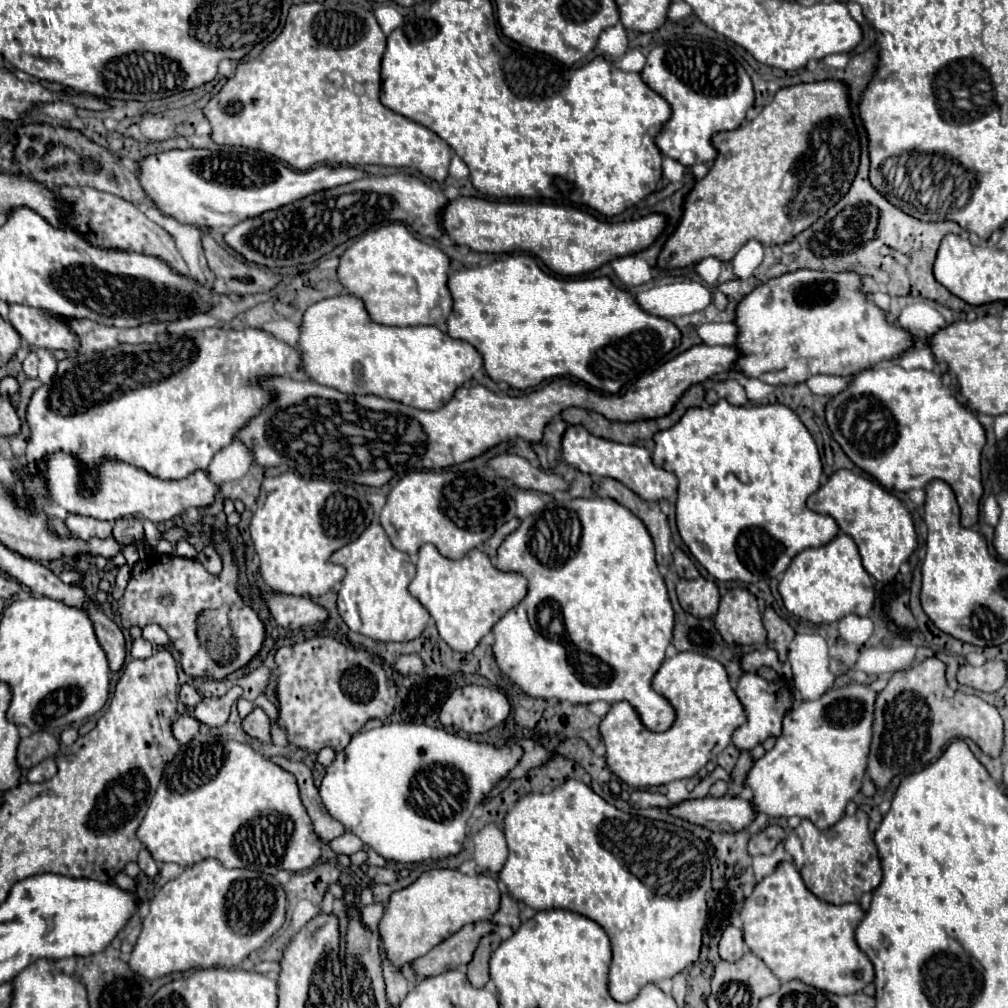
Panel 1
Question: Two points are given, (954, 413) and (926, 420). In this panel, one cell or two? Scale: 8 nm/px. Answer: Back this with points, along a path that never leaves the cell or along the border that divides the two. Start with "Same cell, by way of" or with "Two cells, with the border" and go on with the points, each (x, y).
Same cell, by way of (937, 408)

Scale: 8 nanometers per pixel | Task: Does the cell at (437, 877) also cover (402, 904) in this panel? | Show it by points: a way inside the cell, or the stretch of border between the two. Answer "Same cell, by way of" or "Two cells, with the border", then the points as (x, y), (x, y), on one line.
Same cell, by way of (405, 905)

